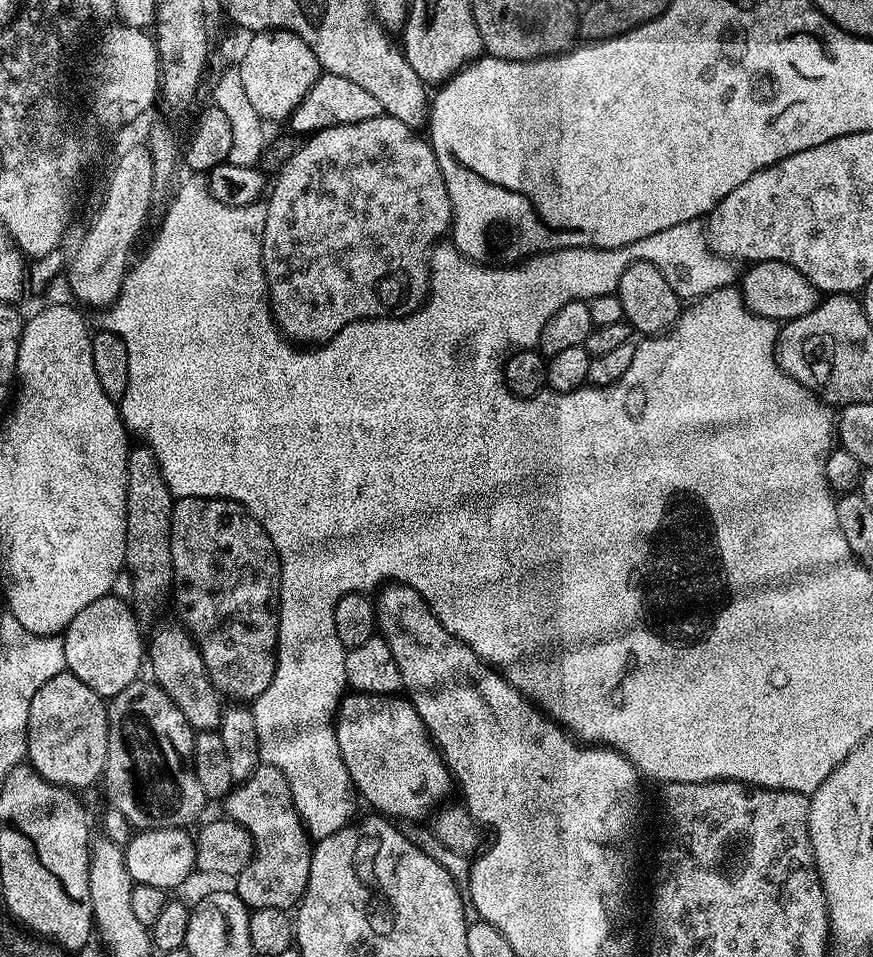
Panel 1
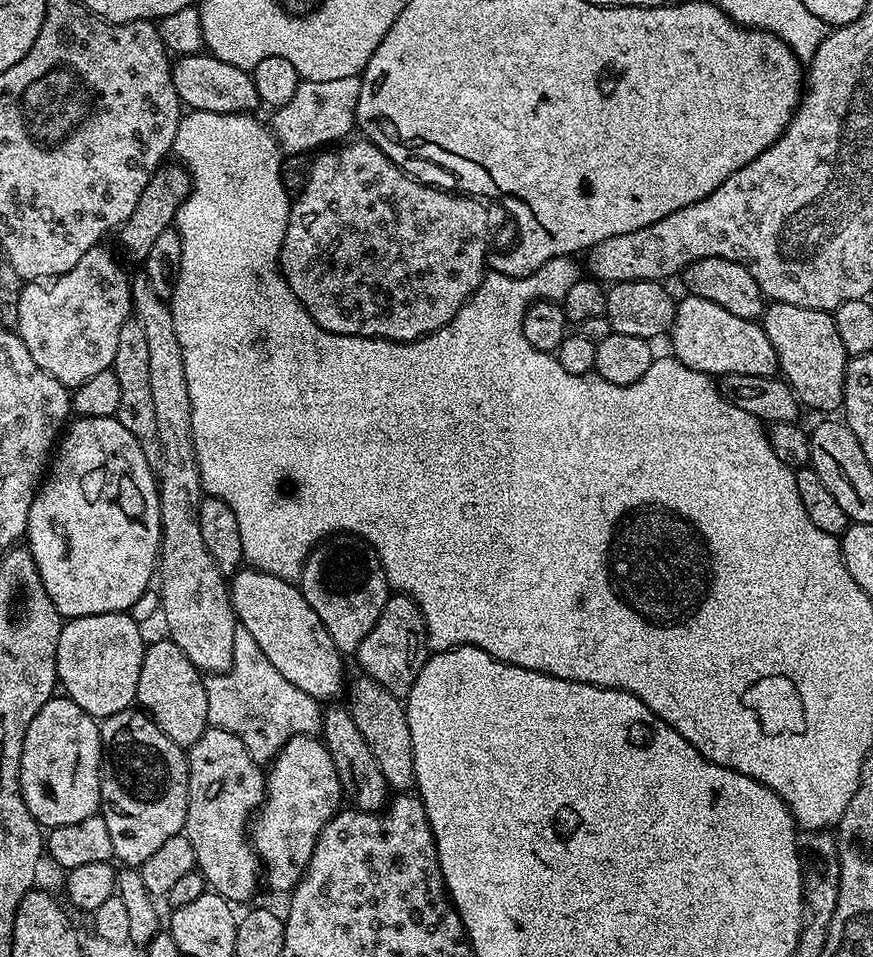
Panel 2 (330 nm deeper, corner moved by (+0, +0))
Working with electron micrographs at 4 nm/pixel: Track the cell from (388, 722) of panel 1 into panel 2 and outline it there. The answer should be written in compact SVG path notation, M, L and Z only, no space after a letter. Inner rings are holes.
M244 566L231 577L230 591L232 593L232 608L236 611L239 627L250 630L250 635L258 646L262 646L262 654L270 658L270 662L298 690L306 690L317 702L332 702L336 695L346 688L344 680L344 660L339 648L326 634L326 626L322 626L322 618L310 610L310 602L300 593L299 587L293 581L283 580L269 572L260 572L257 568Z

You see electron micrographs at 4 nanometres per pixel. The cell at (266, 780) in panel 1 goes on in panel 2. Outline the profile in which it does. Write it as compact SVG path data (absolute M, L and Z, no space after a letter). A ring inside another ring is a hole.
M211 726L186 755L188 809L183 835L194 846L196 867L207 887L224 900L248 900L262 884L262 865L252 847L250 821L268 793L265 769L234 734Z

